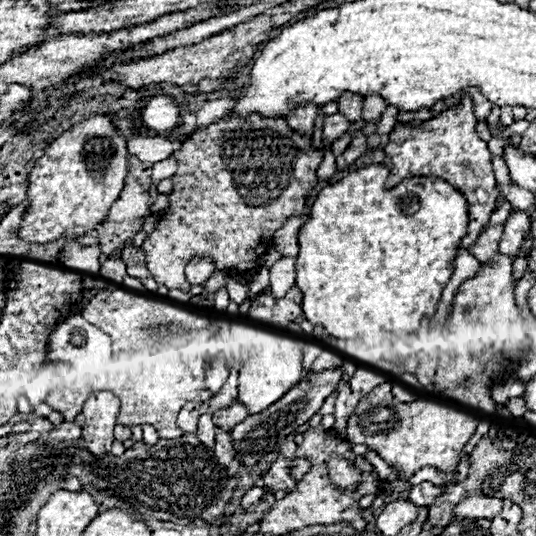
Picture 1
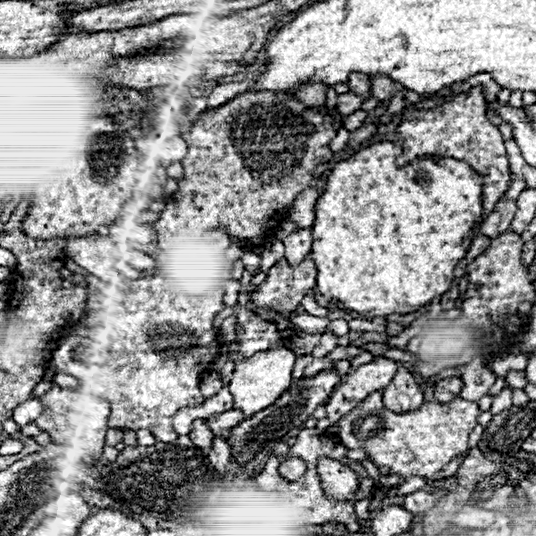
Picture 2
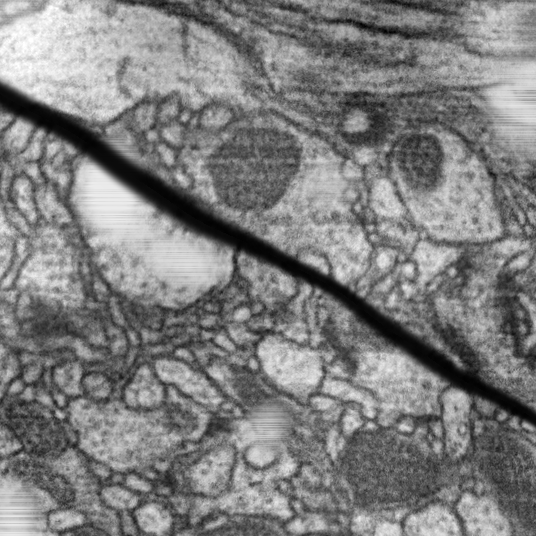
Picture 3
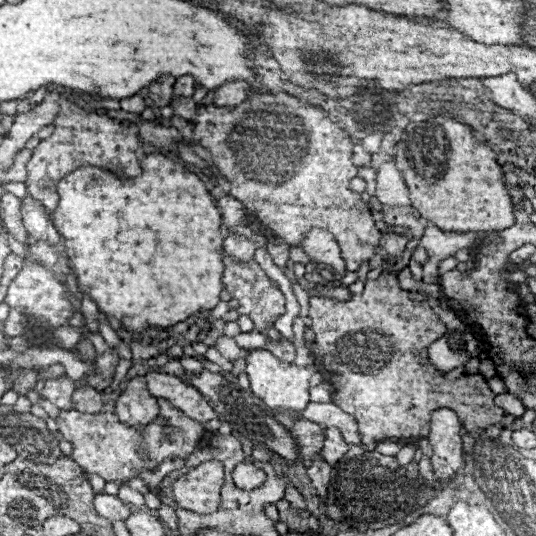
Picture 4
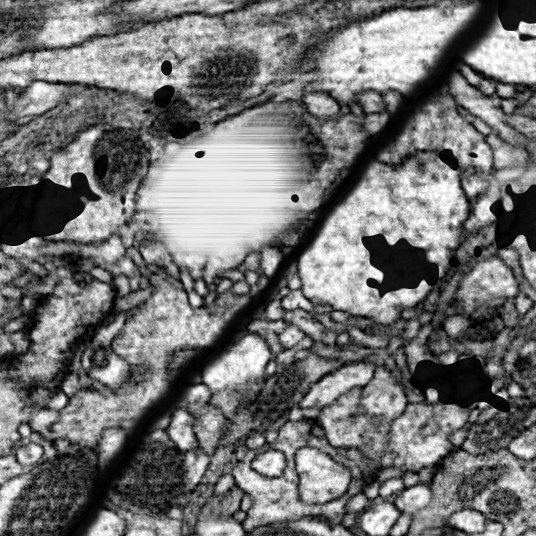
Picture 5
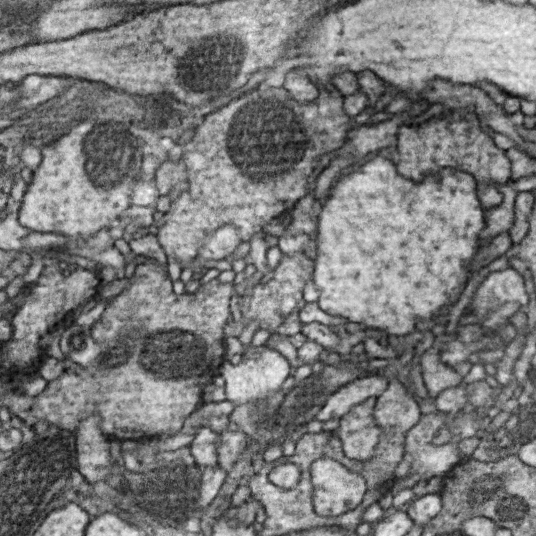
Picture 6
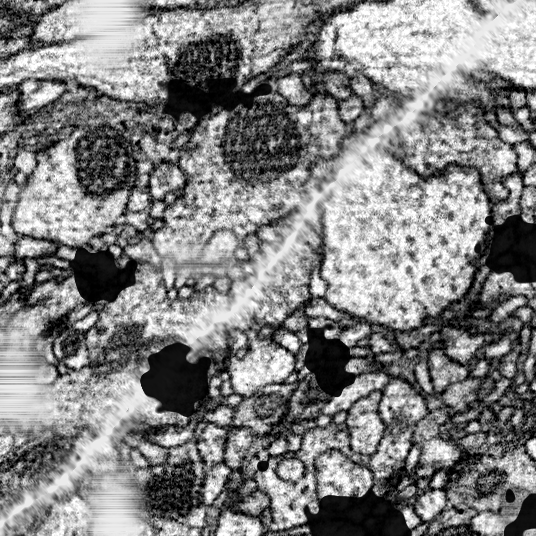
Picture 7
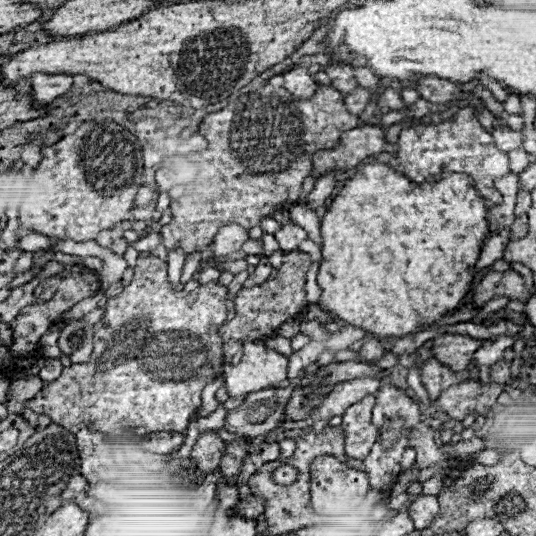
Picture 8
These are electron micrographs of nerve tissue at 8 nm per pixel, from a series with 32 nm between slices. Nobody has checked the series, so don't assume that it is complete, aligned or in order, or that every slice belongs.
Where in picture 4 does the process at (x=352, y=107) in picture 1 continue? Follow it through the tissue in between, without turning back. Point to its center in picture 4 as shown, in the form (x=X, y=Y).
(x=183, y=88)

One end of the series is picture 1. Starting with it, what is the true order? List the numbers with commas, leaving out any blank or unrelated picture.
1, 2, 3, 4, 5, 6, 7, 8

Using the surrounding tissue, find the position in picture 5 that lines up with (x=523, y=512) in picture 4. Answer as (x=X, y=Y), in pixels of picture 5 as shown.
(x=33, y=528)

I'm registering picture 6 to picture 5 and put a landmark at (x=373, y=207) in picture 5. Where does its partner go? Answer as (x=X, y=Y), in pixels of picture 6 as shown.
(x=390, y=220)

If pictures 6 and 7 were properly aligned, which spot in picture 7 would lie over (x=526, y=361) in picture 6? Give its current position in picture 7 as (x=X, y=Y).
(x=532, y=355)

